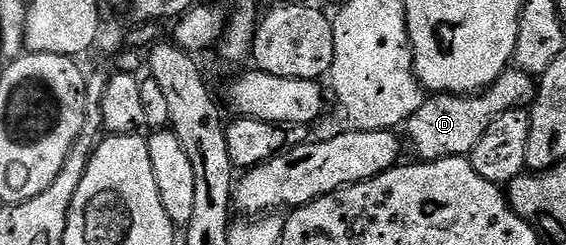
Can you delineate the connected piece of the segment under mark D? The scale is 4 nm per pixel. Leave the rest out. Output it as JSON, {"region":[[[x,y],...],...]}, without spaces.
{"region":[[[508,69],[501,73],[501,77],[497,77],[497,81],[493,81],[493,85],[474,95],[464,97],[432,94],[424,98],[420,108],[408,117],[405,124],[406,142],[410,150],[412,147],[419,154],[416,156],[423,161],[470,156],[477,141],[481,141],[485,129],[489,129],[489,125],[497,121],[501,113],[509,113],[530,104],[534,100],[536,90],[536,80],[526,71]]]}

